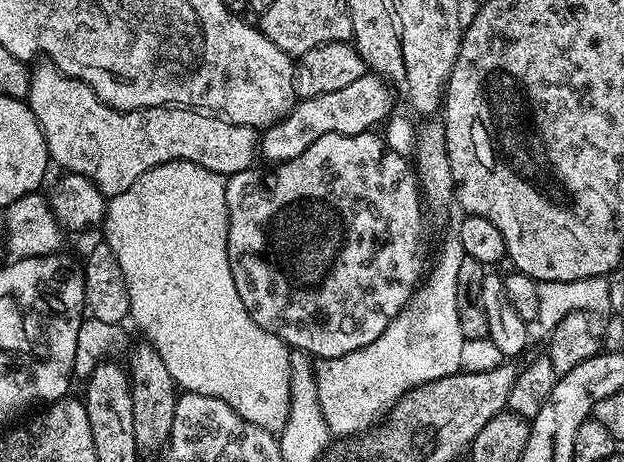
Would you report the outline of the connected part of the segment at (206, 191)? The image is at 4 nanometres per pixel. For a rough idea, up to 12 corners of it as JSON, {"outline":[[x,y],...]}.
{"outline":[[153,166],[101,231],[183,392],[289,418],[229,266],[227,177]]}

